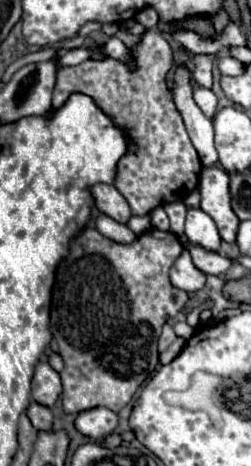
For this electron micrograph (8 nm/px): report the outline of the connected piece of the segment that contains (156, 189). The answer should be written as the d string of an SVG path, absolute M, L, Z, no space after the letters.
M157 30L145 32L145 58L137 58L137 66L139 68L135 72L131 72L125 64L121 64L113 58L107 58L103 62L85 60L79 66L61 68L57 72L57 84L55 84L55 92L53 92L53 110L63 106L63 102L67 102L67 98L71 94L81 92L81 94L91 96L93 102L103 110L103 114L107 114L115 126L119 126L121 130L127 132L127 136L129 136L127 154L117 162L117 176L113 180L113 186L125 196L125 200L129 200L129 206L133 210L145 210L143 214L147 214L151 208L161 206L163 200L187 198L187 192L195 190L195 186L199 182L201 160L197 156L197 150L189 142L187 130L183 126L183 118L177 112L173 98L171 98L171 90L165 82L165 76L173 66L173 52L171 52L171 46L167 44L167 40Z

